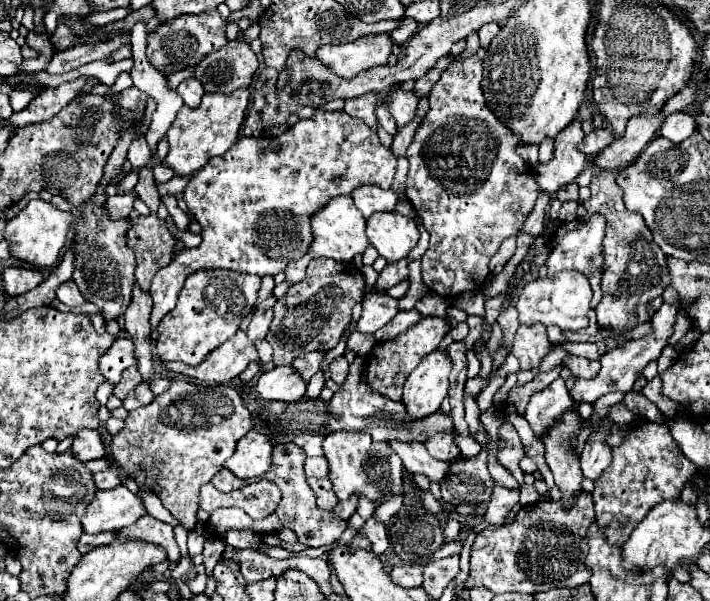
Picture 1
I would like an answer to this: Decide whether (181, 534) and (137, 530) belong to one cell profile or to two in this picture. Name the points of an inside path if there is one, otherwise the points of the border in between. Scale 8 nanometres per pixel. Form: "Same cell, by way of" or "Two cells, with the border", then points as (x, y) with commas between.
Two cells, with the border (173, 527), (175, 533), (175, 540), (181, 551), (179, 560)

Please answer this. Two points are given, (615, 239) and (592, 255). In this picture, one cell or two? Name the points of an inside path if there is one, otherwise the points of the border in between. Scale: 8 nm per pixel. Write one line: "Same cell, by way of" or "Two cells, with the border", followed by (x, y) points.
Two cells, with the border (591, 214), (601, 214), (606, 219), (606, 231), (603, 241), (605, 268), (601, 281), (603, 296), (595, 309)

